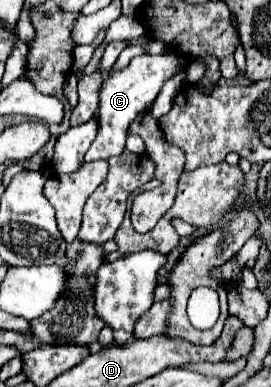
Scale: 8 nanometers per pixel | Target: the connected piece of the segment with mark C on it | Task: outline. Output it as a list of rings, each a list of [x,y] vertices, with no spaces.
[[[167,53],[167,55],[141,55],[133,57],[125,69],[109,69],[103,75],[103,83],[99,89],[99,105],[97,105],[97,135],[91,143],[85,161],[97,161],[97,159],[109,159],[113,155],[119,155],[125,151],[125,139],[129,125],[135,121],[135,117],[143,111],[147,111],[163,83],[177,71],[183,69],[181,55]]]

